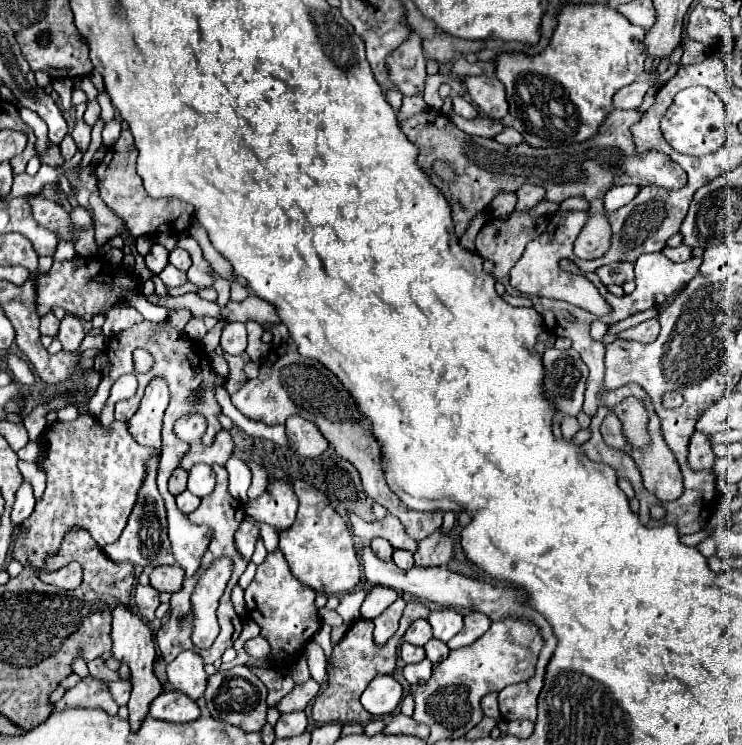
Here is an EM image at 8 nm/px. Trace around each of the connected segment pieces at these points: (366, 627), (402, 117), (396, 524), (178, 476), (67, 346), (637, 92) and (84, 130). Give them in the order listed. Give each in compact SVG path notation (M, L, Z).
M418 600L408 602L400 620L400 628L395 633L395 639L390 639L384 646L378 647L372 642L372 630L374 622L366 618L358 618L356 622L350 624L350 630L342 638L342 642L333 646L332 660L334 660L334 670L328 674L328 688L318 695L312 706L314 721L324 724L327 722L360 722L366 724L370 720L370 712L360 708L360 694L368 686L368 682L380 674L392 674L396 668L396 656L398 656L399 642L404 636L412 620L418 618L428 618L430 608Z
M414 96L414 98L404 98L404 106L398 112L398 122L406 122L412 116L416 116L418 112L426 110L426 102L422 100L422 96Z
M388 514L384 520L366 522L366 526L352 526L352 516L350 516L350 528L366 544L372 538L380 536L380 538L386 538L394 548L404 548L404 550L408 550L412 554L418 550L418 542L406 534L400 520L396 516L392 516L392 514Z
M176 468L168 480L168 490L176 496L180 492L186 490L186 478L188 478L188 472L182 470L182 468Z
M64 316L64 320L60 322L58 340L62 342L62 350L64 352L76 352L80 348L82 340L84 340L82 320L78 320L74 316Z
M642 78L626 88L620 88L616 94L614 94L614 108L618 110L634 110L642 104L642 98L646 94L646 90L652 86L652 82L648 78Z
M78 104L78 106L76 106L76 126L74 126L72 134L70 134L70 136L74 138L74 142L76 142L76 146L78 146L82 152L86 152L86 148L88 148L88 144L90 144L90 128L88 128L88 124L84 124L84 120L82 120L84 110L86 110L86 104Z

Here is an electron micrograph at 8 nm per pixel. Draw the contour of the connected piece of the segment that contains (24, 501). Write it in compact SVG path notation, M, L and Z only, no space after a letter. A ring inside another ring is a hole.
M24 482L22 488L16 492L16 502L14 502L14 508L12 508L12 514L10 514L16 528L22 526L22 522L32 514L34 504L36 504L36 500L32 496L32 486Z

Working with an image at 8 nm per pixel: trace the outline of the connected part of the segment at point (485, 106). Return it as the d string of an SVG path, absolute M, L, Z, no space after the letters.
M466 76L464 80L472 102L492 120L502 120L508 112L504 86L496 76Z

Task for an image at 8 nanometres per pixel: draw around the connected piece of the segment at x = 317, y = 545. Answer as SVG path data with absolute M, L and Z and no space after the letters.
M294 480L294 492L300 500L296 522L280 532L280 550L290 564L290 570L298 580L304 580L310 588L322 594L342 594L352 592L360 584L360 560L354 550L354 542L348 532L348 524L340 514L328 504L328 498L314 486Z

